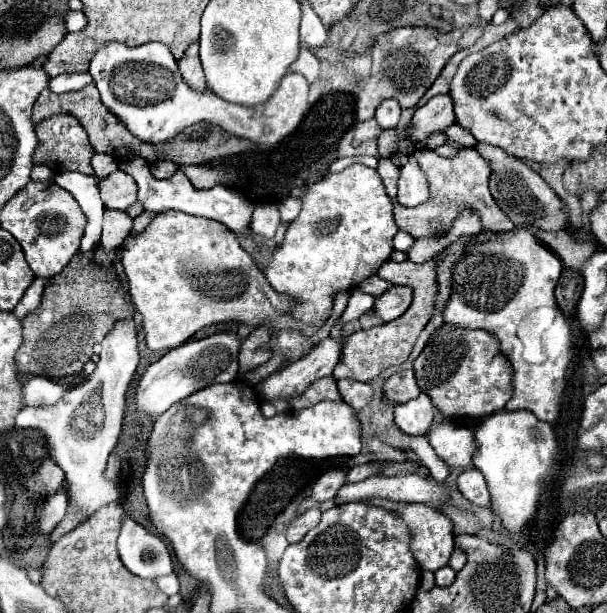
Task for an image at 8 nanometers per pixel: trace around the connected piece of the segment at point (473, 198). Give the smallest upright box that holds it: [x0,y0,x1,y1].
[393,147,515,239]

